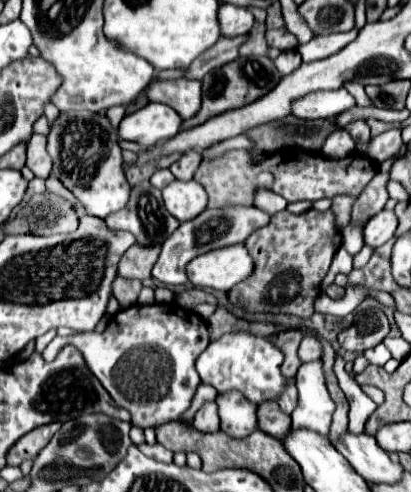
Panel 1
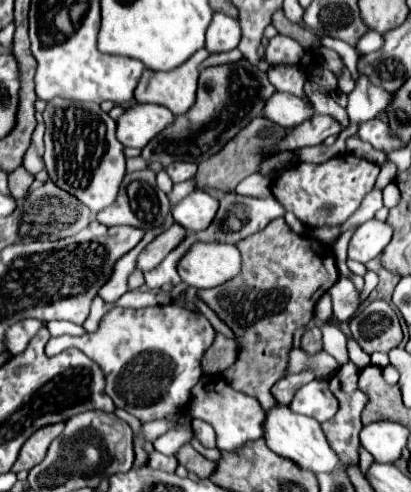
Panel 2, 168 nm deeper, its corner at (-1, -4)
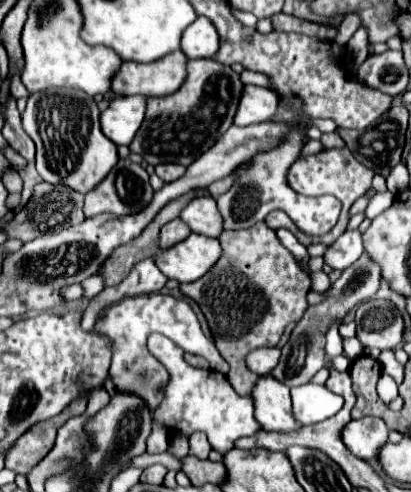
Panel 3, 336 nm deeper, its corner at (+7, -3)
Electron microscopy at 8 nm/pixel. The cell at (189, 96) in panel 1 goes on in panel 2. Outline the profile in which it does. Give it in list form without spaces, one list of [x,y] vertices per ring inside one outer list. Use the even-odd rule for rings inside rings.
[[[202,48],[176,70],[154,72],[146,68],[134,90],[134,100],[166,106],[172,114],[184,114],[194,104],[198,66],[208,56],[210,52]]]

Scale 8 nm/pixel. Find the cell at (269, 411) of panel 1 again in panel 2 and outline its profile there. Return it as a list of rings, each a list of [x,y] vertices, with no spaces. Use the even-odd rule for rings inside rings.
[[[276,218],[264,230],[236,242],[236,248],[242,254],[240,274],[220,286],[198,290],[198,296],[236,336],[238,358],[224,372],[228,384],[258,398],[262,408],[270,410],[276,406],[270,388],[286,374],[294,330],[312,320],[318,298],[338,280],[336,258],[328,244],[294,234],[284,218]]]

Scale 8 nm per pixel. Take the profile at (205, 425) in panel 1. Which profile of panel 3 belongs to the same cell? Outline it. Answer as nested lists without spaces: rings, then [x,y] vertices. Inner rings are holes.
[[[196,431],[196,433],[190,435],[190,453],[192,453],[192,455],[196,455],[198,459],[208,459],[210,449],[212,449],[212,447],[210,447],[210,443],[208,443],[208,439],[206,439],[204,433]]]

